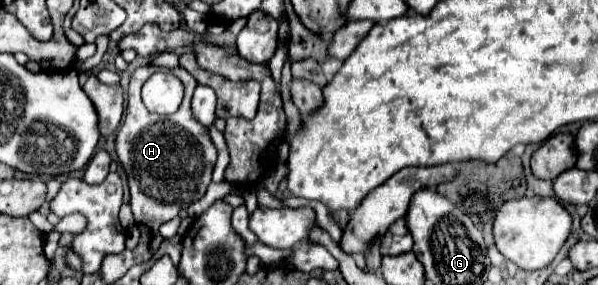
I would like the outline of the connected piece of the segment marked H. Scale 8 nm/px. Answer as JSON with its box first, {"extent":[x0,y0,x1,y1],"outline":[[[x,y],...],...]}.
{"extent":[116,65,216,225],"outline":[[[146,65],[132,73],[128,87],[128,111],[116,137],[116,151],[124,171],[128,173],[130,207],[134,219],[158,221],[158,225],[162,225],[164,221],[174,219],[180,209],[188,209],[194,199],[204,197],[212,179],[216,149],[210,141],[208,129],[200,125],[192,115],[190,99],[198,83],[184,68],[174,69],[174,73],[184,83],[184,101],[174,115],[156,115],[144,107],[140,89],[144,81],[159,70],[160,67]]]}

